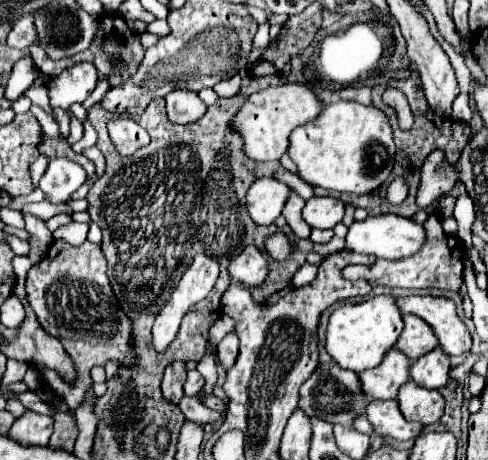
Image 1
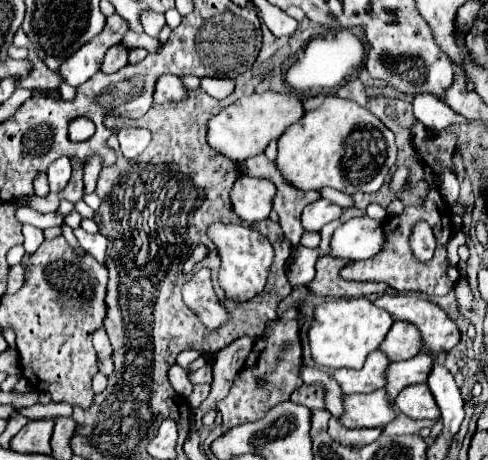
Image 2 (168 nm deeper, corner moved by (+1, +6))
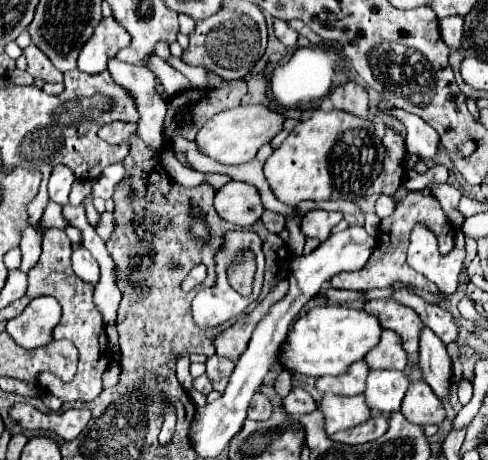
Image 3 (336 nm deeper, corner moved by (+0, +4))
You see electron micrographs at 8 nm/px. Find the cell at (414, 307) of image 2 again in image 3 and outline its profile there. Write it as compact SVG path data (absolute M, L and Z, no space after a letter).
M369 300L363 310L377 316L383 328L397 332L403 338L403 348L407 354L417 354L419 350L419 334L423 330L423 320L409 308L397 300Z

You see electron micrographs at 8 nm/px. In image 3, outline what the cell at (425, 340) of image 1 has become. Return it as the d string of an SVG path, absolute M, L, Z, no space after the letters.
M383 330L379 344L365 356L371 370L405 370L407 368L407 352L403 350L403 342L399 342L399 334L393 330Z

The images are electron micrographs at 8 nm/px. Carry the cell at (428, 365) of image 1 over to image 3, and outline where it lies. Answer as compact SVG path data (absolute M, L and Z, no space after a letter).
M373 370L367 378L365 398L371 410L393 414L399 412L403 394L407 392L411 380L407 372L399 370Z

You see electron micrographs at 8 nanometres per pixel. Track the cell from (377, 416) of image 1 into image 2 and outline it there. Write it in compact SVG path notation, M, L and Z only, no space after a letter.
M384 390L370 394L350 394L342 396L344 414L338 418L346 428L384 428L396 418Z

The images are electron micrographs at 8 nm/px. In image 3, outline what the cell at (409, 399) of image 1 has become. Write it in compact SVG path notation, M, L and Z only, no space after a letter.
M417 380L409 386L403 398L401 414L407 416L407 420L417 426L441 424L445 418L443 402L433 394L433 390L423 380Z

